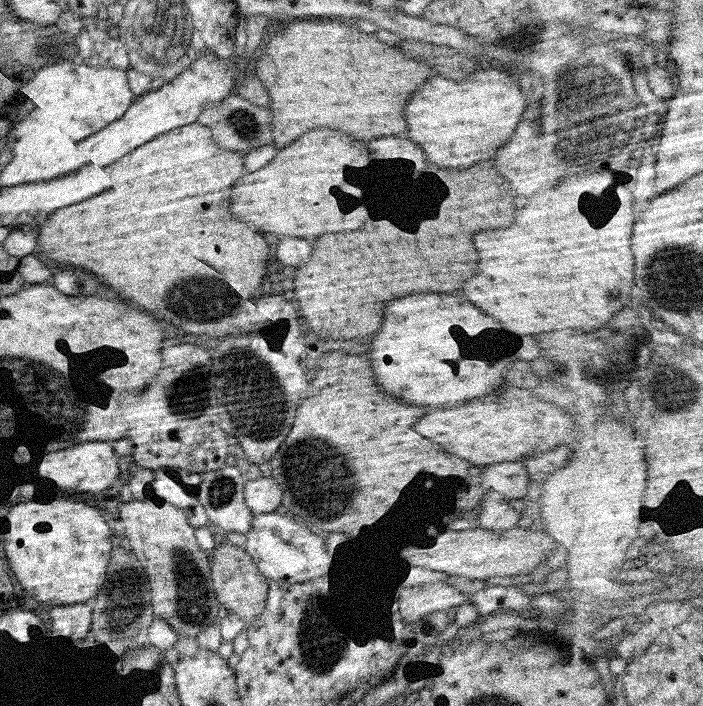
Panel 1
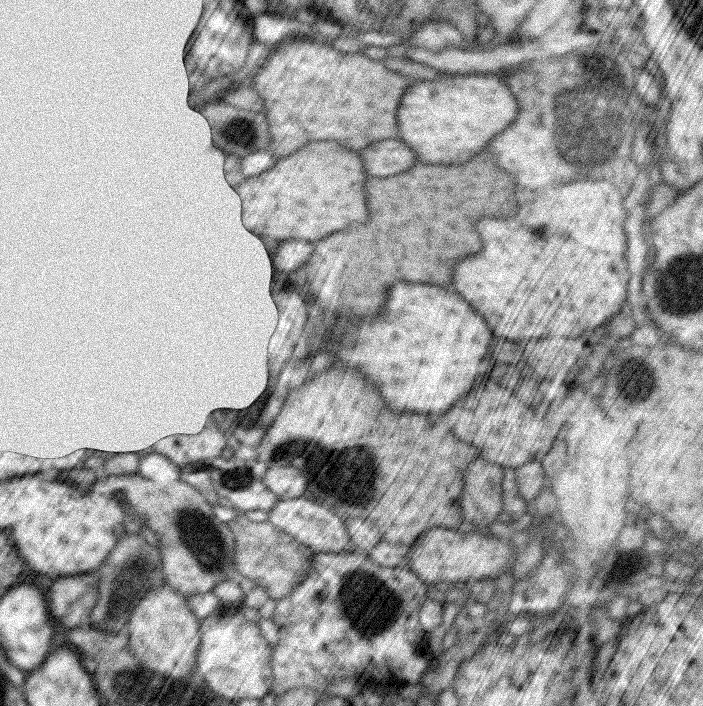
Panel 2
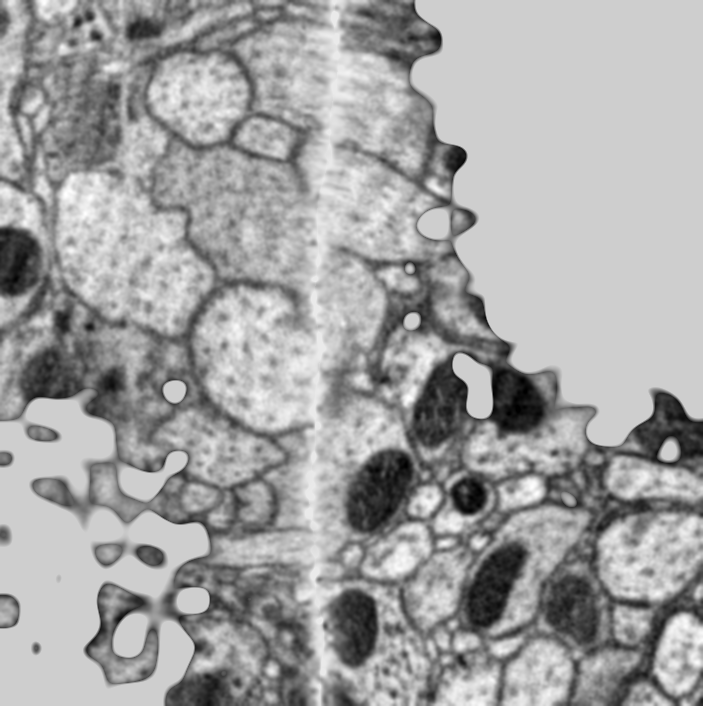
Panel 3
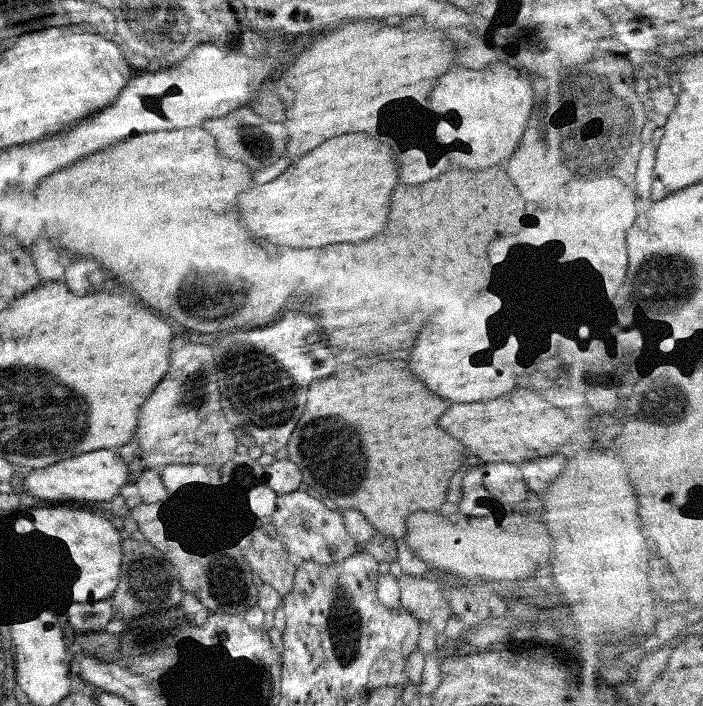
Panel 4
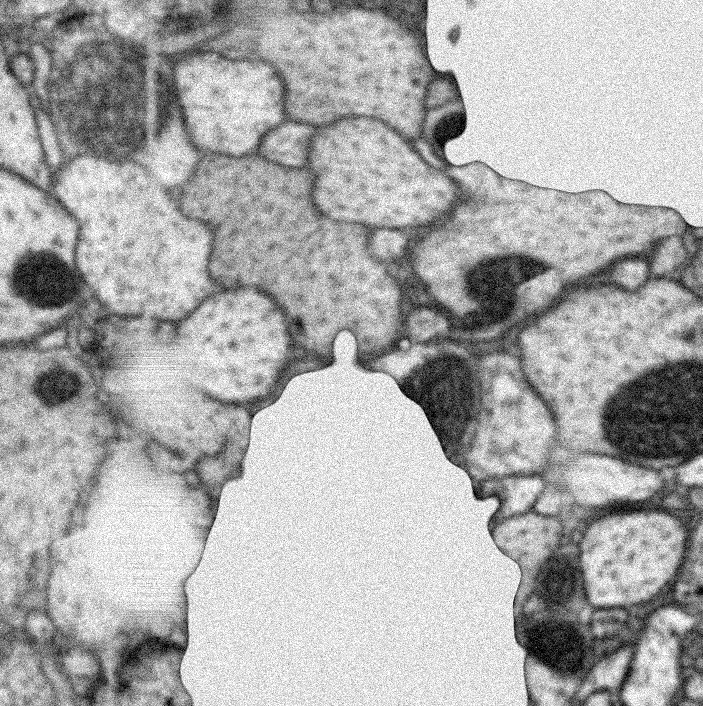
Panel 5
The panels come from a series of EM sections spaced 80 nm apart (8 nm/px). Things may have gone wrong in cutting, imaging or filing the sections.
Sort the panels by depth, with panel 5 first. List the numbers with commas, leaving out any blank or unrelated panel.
5, 4, 1, 3, 2

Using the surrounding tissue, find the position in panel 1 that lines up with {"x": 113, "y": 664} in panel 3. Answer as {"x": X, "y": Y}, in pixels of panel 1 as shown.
{"x": 572, "y": 691}

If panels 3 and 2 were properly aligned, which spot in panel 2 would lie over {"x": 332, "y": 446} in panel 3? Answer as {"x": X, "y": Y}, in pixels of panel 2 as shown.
{"x": 367, "y": 414}

